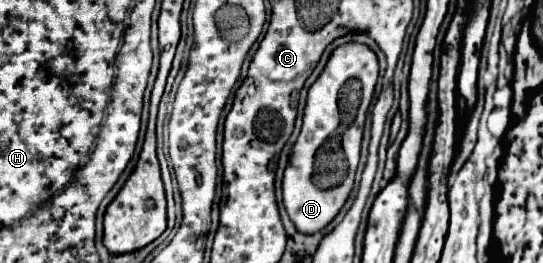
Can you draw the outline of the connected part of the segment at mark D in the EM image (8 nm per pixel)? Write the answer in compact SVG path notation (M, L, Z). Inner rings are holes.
M344 44L344 46L338 46L332 52L324 72L320 74L320 78L308 90L302 132L300 132L300 136L298 136L294 148L292 148L290 162L288 162L288 168L284 172L284 186L282 186L284 188L284 208L290 216L290 220L294 222L294 226L300 228L302 234L316 234L316 232L324 230L336 218L336 214L340 212L340 208L344 206L344 202L348 200L348 196L352 192L354 174L356 174L356 168L358 168L358 162L360 162L364 118L366 118L368 106L372 102L372 96L374 96L376 78L378 78L378 58L376 58L376 54L364 44ZM350 78L358 78L362 82L362 104L360 104L356 122L342 136L342 146L344 146L344 152L346 152L346 158L348 158L348 178L344 178L344 182L336 188L322 190L322 188L316 188L312 183L314 154L320 148L320 142L324 142L324 138L328 138L328 134L332 134L332 130L336 130L338 124L340 124L338 90Z

